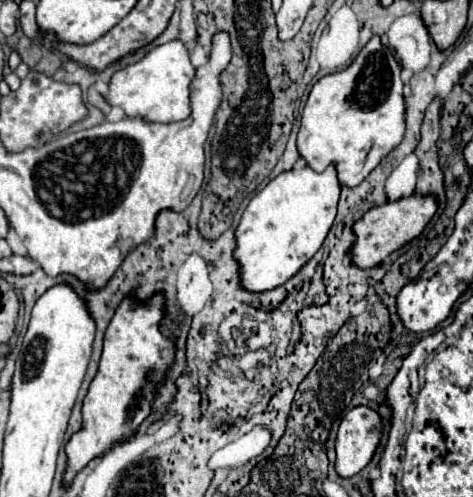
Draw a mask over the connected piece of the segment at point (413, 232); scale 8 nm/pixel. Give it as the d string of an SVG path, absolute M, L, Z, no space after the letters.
M418 195L404 197L402 201L388 201L380 207L370 209L352 225L352 233L356 235L356 239L350 247L352 263L358 265L360 269L380 265L382 259L386 259L392 251L396 251L410 239L418 237L422 233L422 229L428 225L428 221L434 217L436 209L438 209L438 205L436 205L434 197L418 197Z

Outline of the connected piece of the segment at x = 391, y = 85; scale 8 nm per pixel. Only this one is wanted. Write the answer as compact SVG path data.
M372 37L344 71L324 75L314 83L300 121L300 131L296 139L298 153L306 161L306 165L318 173L322 173L328 165L334 165L340 185L356 187L402 141L404 113L406 113L406 105L402 97L400 65L392 57L390 49L386 49L380 43L380 37Z

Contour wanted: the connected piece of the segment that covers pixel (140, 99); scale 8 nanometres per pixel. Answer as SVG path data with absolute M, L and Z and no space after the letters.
M176 39L164 45L152 47L138 63L132 63L116 71L108 83L108 93L104 99L112 107L122 107L128 117L140 117L148 123L172 123L182 121L190 115L190 79L194 77L194 67L186 53L186 47Z

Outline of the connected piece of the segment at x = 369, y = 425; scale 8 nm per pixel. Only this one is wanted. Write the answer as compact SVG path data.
M354 407L346 415L342 415L336 433L336 463L334 463L340 477L354 477L360 469L368 465L380 443L380 433L382 433L380 415L370 407Z

